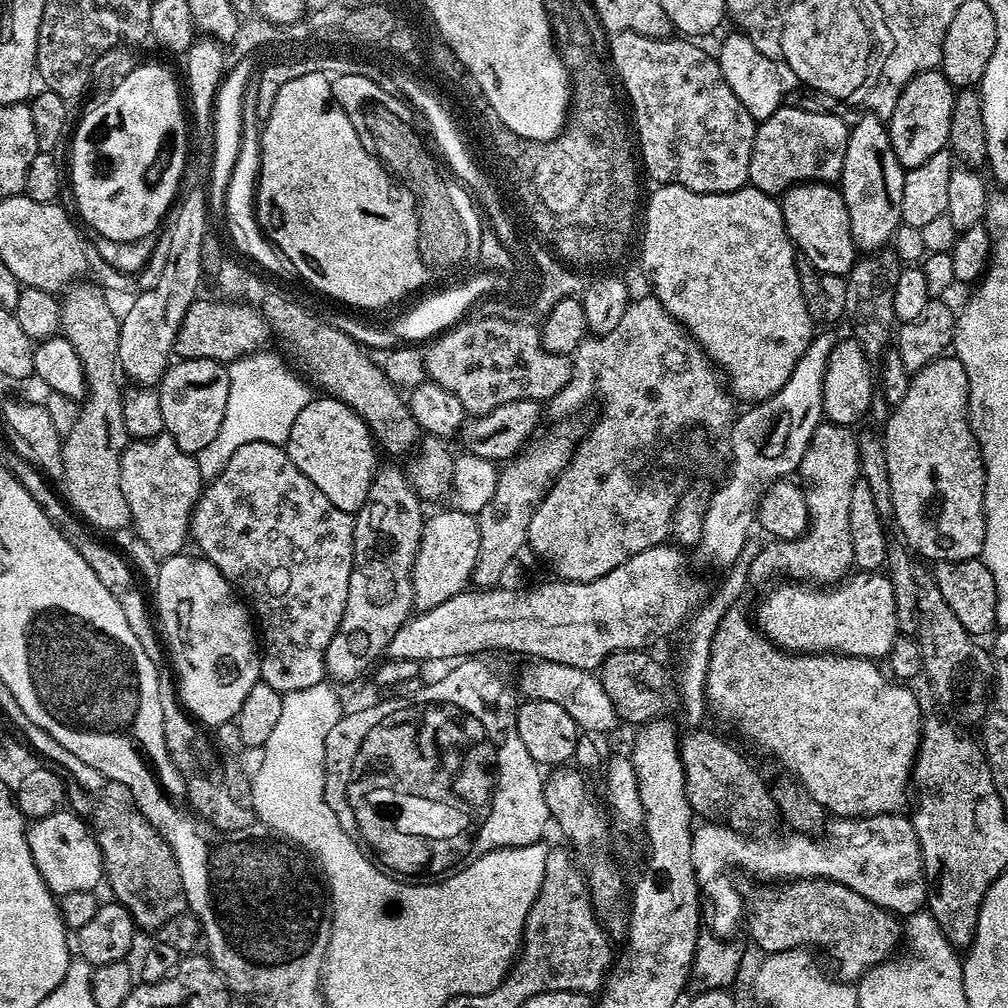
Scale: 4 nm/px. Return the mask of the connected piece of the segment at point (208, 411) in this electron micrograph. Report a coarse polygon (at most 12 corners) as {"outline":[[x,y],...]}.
{"outline":[[177,359],[158,383],[164,432],[195,454],[230,394],[221,361]]}

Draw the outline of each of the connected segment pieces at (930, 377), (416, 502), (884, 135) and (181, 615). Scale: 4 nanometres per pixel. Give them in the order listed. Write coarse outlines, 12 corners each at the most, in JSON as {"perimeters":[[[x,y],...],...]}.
{"perimeters":[[[945,354],[883,425],[903,543],[984,550],[984,459]],[[377,467],[355,513],[350,590],[324,655],[356,680],[413,615],[426,512]],[[879,116],[851,125],[838,181],[861,253],[902,222],[900,165]],[[169,556],[154,612],[183,707],[235,721],[260,680],[245,601],[209,560]]]}

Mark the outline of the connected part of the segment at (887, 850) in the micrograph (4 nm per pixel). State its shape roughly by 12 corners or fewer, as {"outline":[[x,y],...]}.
{"outline":[[904,814],[845,840],[692,828],[701,885],[728,864],[764,882],[833,880],[907,918],[929,885]]}

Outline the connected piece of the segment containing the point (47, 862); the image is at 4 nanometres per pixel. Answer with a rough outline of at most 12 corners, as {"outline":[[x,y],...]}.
{"outline":[[61,810],[27,825],[34,866],[62,897],[105,879],[92,829]]}

